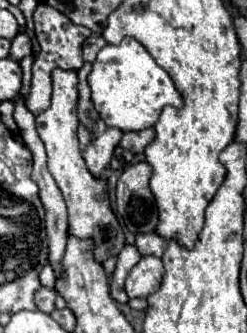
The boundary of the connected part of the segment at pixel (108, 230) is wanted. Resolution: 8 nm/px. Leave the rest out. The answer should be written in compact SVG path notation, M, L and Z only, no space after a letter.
M53 71L53 97L51 107L37 115L37 131L47 149L47 167L57 181L57 187L63 193L69 211L69 229L67 233L77 239L93 241L93 257L97 263L105 263L109 257L117 257L125 245L123 229L111 211L107 179L95 177L81 155L77 141L77 73L75 71Z

